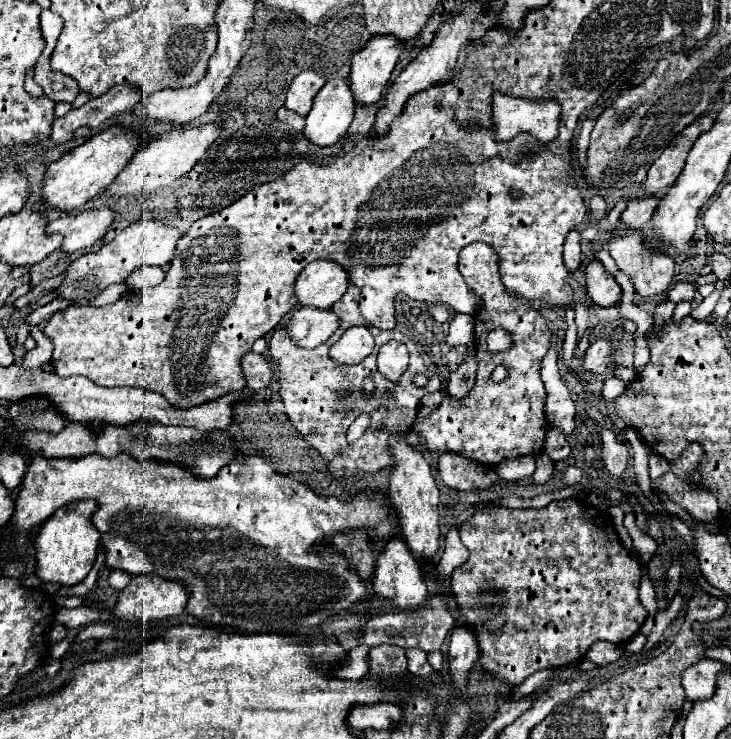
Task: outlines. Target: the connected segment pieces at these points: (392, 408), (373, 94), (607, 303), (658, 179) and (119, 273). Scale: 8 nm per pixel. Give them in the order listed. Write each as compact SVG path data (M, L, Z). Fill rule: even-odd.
M350 283L348 291L344 293L344 297L334 305L334 311L340 313L340 327L338 331L320 347L316 349L302 349L287 337L287 330L285 327L279 327L274 331L270 345L268 345L268 355L274 363L274 367L280 373L280 393L282 393L282 403L286 407L286 413L292 421L292 425L300 431L300 435L304 435L310 445L326 459L326 467L332 473L334 479L344 479L344 477L352 477L358 471L360 473L376 473L382 469L392 469L392 453L390 453L390 445L388 445L388 433L408 433L412 429L412 423L416 419L418 413L418 403L424 395L440 391L442 389L442 381L438 375L430 373L428 367L424 365L418 347L398 329L392 331L380 331L370 327L370 333L374 335L376 347L374 351L362 361L362 365L354 365L354 367L342 367L330 361L328 357L328 349L342 337L342 333L354 325L366 325L364 317L358 311L358 287L354 283ZM388 341L400 341L408 347L410 351L410 373L404 373L400 385L386 381L378 371L376 371L376 355L378 349L388 343ZM414 375L426 375L428 383L426 387L416 387L414 393L414 383L412 377ZM366 377L372 377L376 381L376 393L372 399L364 399L364 395L360 393L360 385ZM384 393L390 393L390 399L382 399ZM368 413L374 421L370 421L370 427L366 429L366 433L354 441L348 443L346 441L346 431L352 425L352 421L362 415ZM380 413L380 421L378 419Z
M374 35L364 49L352 57L350 87L356 103L370 105L382 97L400 51L402 43L396 43L392 35Z
M594 259L586 265L586 285L590 299L600 307L612 307L620 301L622 287L616 283L616 279L604 269L604 265Z
M702 115L700 119L696 119L696 123L690 125L690 131L682 131L672 145L666 147L666 151L662 153L660 159L656 159L650 167L648 179L642 185L642 191L646 195L656 195L658 191L670 187L676 181L676 175L680 175L680 171L684 169L684 159L688 157L688 151L692 149L692 143L712 127L712 119L708 115Z
M136 221L130 227L126 227L122 233L118 233L110 243L106 243L96 253L84 253L80 259L76 259L68 267L66 281L58 287L60 295L64 299L76 301L76 305L90 305L90 301L96 299L98 293L102 293L108 285L124 283L124 279L140 265L168 265L176 255L176 243L182 239L182 233L178 229L166 227L158 221Z

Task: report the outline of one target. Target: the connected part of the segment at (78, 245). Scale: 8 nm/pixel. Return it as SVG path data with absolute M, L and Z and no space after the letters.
M108 207L82 211L78 215L66 213L60 219L54 219L48 227L52 227L52 231L58 229L58 233L64 235L64 243L62 243L64 251L68 253L86 251L106 235L106 231L114 221L114 215L116 213Z

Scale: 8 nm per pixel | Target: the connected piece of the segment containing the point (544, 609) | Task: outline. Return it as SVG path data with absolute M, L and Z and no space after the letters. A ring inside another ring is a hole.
M562 499L562 501L552 501L550 505L542 509L482 509L474 517L470 517L466 523L462 523L460 539L468 547L470 559L464 565L456 567L452 573L452 595L458 607L458 617L454 621L454 627L468 627L476 635L482 669L492 673L496 679L500 679L506 685L520 685L526 677L542 669L560 669L568 665L578 665L586 657L586 651L590 649L590 645L596 641L624 645L640 631L640 627L644 625L648 617L648 611L644 609L638 597L640 579L642 579L640 565L636 557L624 549L610 513L600 507L594 507L584 501Z

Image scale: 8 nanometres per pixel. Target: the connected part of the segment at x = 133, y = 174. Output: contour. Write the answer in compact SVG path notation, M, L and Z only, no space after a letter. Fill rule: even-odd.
M206 123L200 127L192 127L192 129L176 127L170 133L162 135L158 139L152 139L148 143L148 147L140 147L134 153L134 157L130 159L126 169L110 183L106 193L110 193L110 195L142 195L142 193L158 191L158 189L170 185L178 177L186 175L198 161L202 161L206 149L218 139L218 135L220 135L220 125Z

